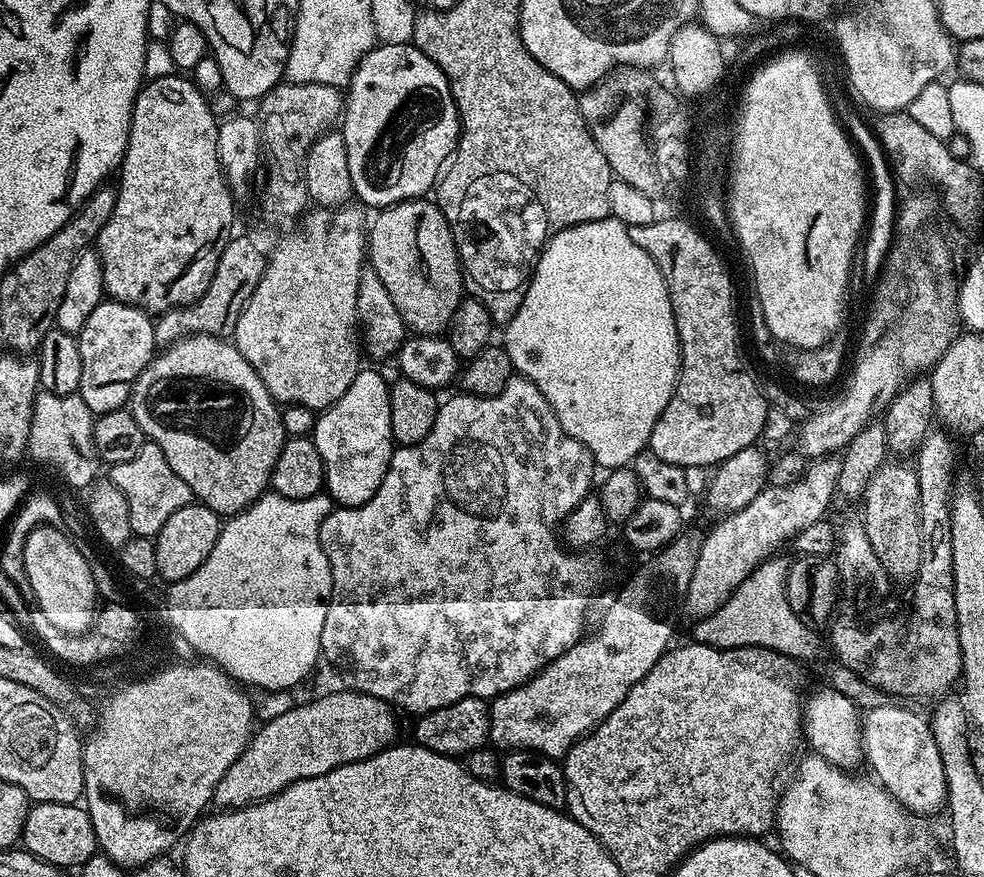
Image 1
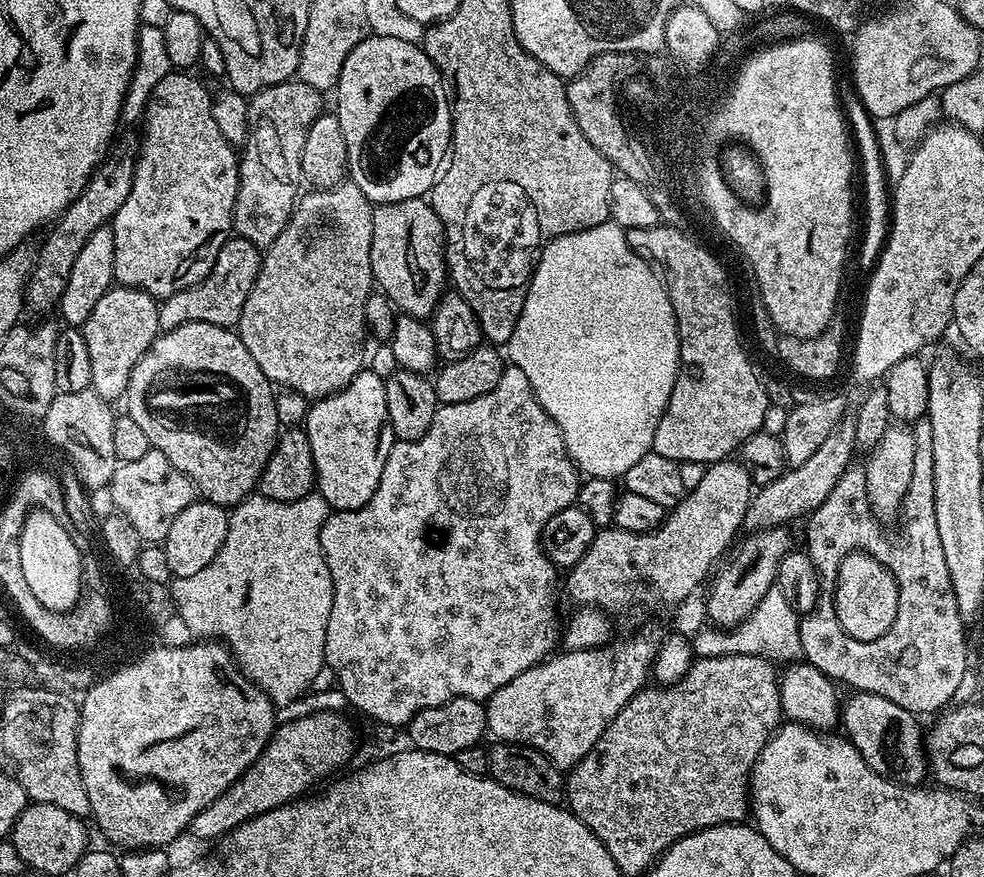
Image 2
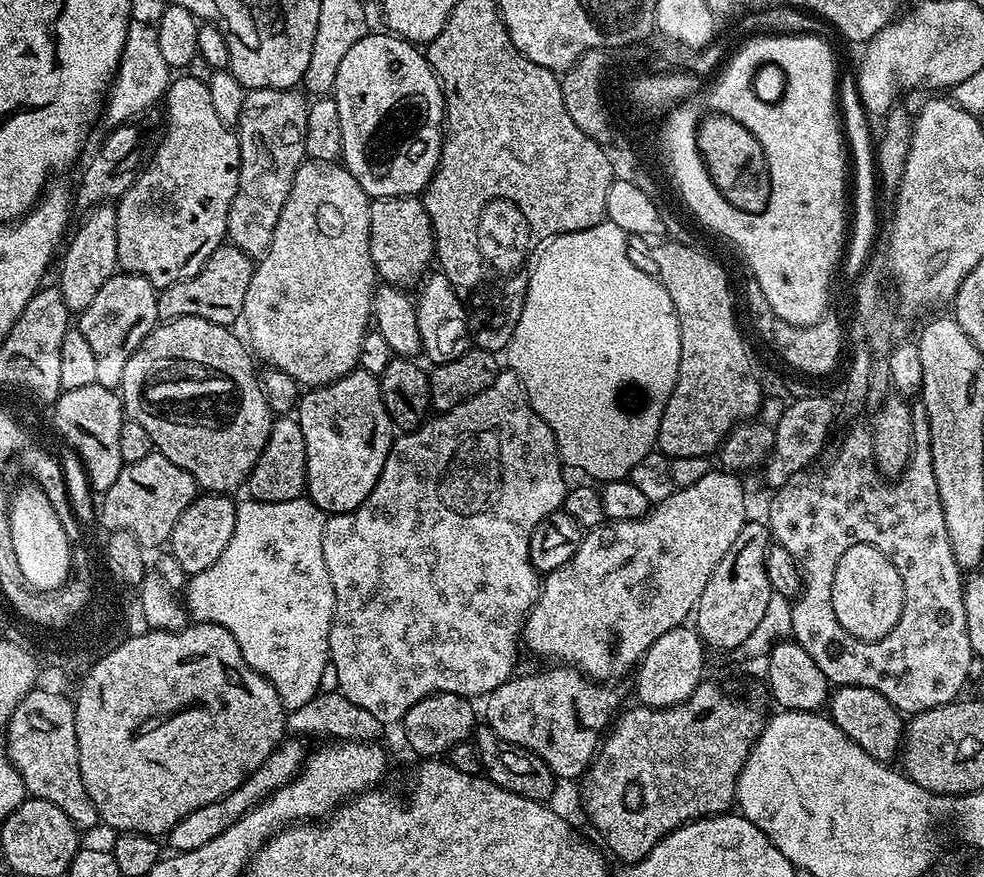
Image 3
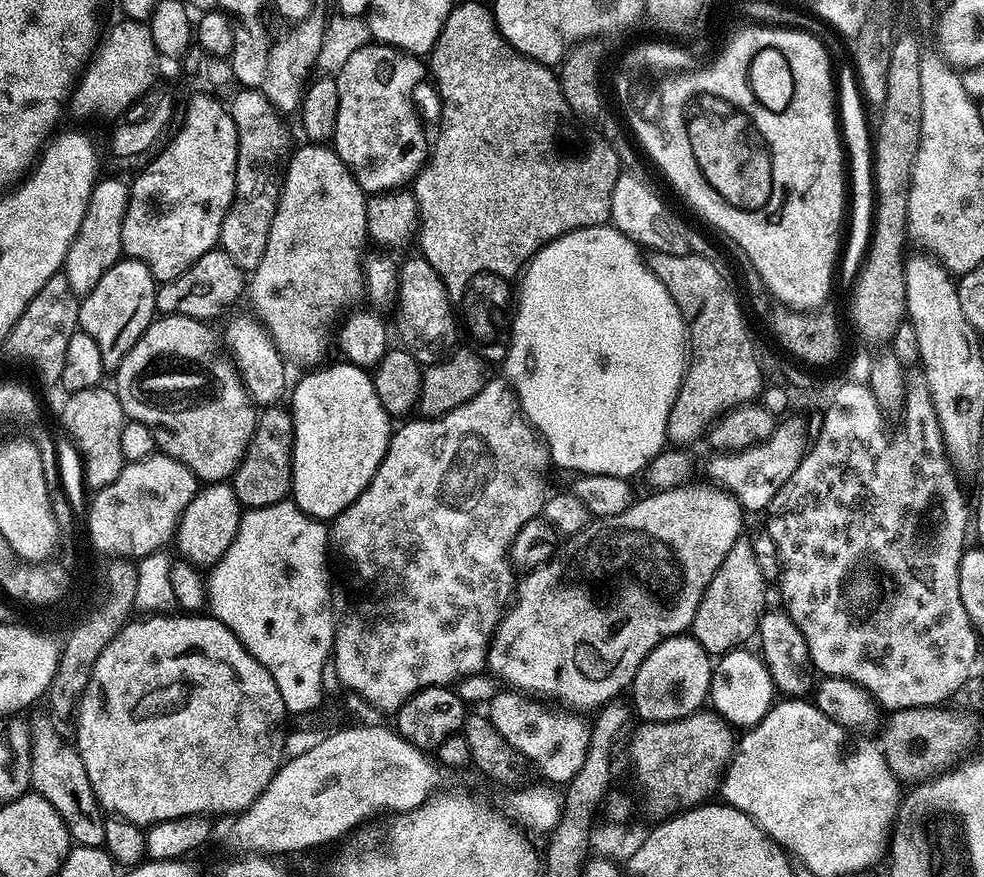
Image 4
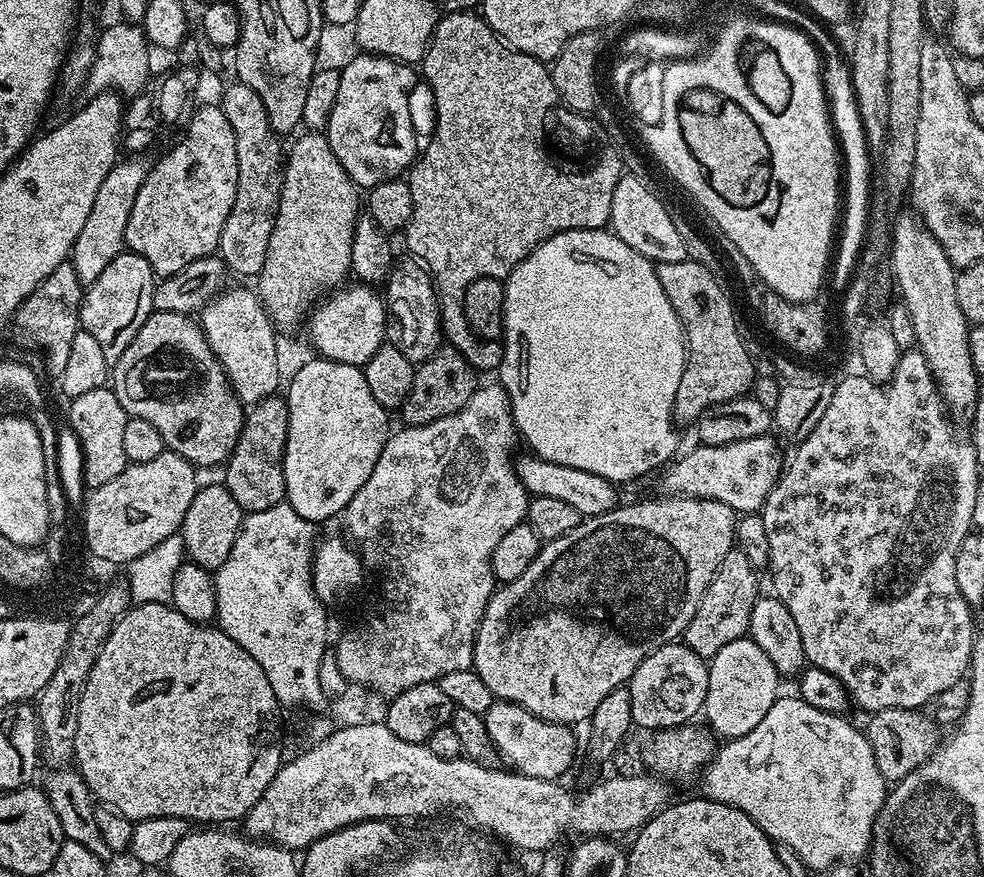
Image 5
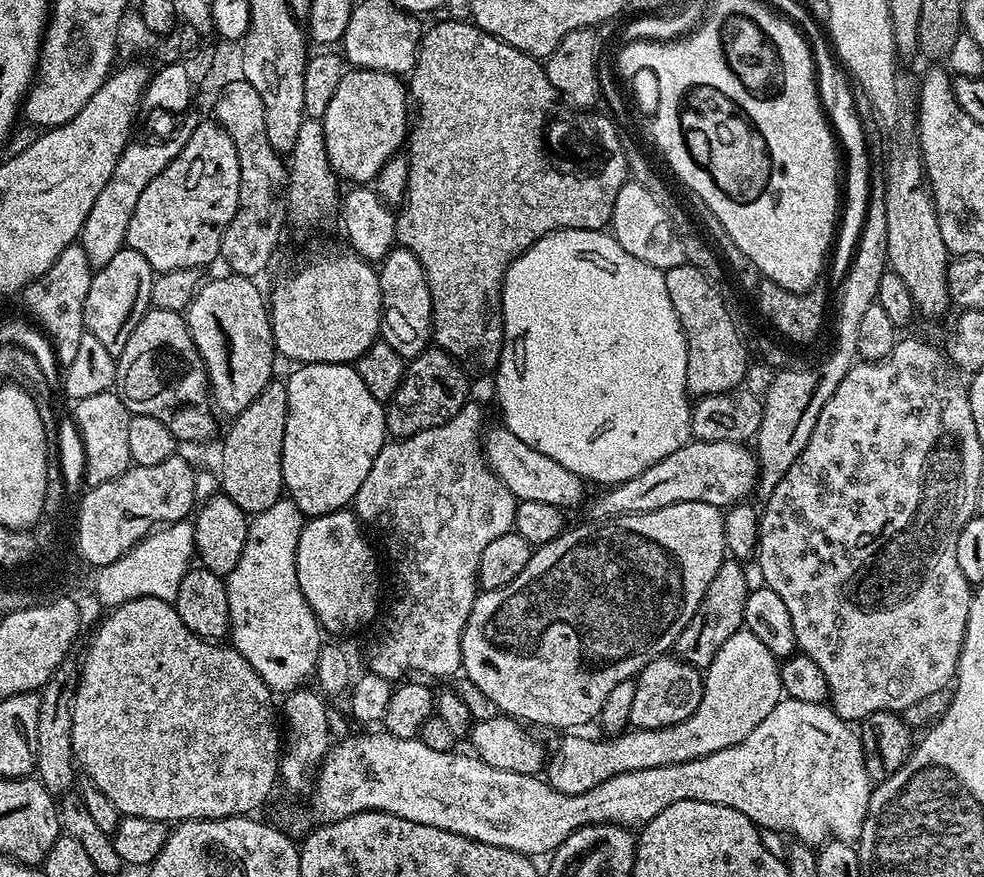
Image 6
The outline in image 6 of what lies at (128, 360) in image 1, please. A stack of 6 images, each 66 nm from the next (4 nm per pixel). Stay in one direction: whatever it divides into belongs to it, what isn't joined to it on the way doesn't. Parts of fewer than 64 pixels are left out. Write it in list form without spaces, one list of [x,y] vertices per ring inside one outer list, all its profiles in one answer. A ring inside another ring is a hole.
[[[127,246],[118,250],[118,254],[114,254],[106,266],[93,271],[90,291],[86,294],[84,326],[87,335],[98,338],[98,342],[102,342],[112,356],[119,358],[123,354],[130,334],[134,334],[134,326],[138,326],[138,322],[142,322],[148,313],[153,279],[150,262],[146,262],[138,250]]]

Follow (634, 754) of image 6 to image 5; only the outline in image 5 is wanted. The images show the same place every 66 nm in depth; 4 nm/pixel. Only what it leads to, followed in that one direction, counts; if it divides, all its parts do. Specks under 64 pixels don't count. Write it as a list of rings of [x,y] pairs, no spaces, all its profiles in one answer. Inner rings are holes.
[[[743,638],[722,646],[708,664],[709,689],[702,709],[702,716],[708,719],[707,727],[717,737],[735,738],[750,734],[778,699],[776,687],[782,683],[776,668],[762,654],[762,650],[750,638]]]

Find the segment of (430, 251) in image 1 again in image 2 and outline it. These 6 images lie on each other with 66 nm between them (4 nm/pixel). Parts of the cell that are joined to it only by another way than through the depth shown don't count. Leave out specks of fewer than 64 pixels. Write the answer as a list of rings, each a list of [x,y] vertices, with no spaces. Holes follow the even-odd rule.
[[[427,199],[381,204],[372,209],[370,266],[375,287],[392,301],[401,313],[427,321],[445,294],[448,265],[444,258],[444,227]]]

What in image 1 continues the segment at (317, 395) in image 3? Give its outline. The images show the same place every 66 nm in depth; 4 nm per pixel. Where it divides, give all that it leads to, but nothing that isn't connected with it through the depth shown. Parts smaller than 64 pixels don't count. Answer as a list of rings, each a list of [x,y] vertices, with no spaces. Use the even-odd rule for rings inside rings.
[[[365,367],[350,382],[350,390],[316,417],[310,439],[318,446],[318,454],[322,454],[327,495],[341,508],[357,508],[370,502],[378,486],[382,486],[382,478],[386,478],[394,451],[389,387],[375,367]]]

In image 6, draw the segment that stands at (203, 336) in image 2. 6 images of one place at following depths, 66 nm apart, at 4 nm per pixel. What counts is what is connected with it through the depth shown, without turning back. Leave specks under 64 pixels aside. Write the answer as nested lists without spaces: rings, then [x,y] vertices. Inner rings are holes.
[[[149,307],[142,322],[134,326],[134,334],[130,334],[126,350],[116,361],[114,388],[133,416],[150,414],[150,418],[158,418],[158,422],[162,422],[162,426],[166,426],[166,430],[170,430],[170,434],[174,434],[177,441],[208,440],[216,432],[217,417],[210,403],[208,371],[204,369],[202,358],[194,346],[188,321],[181,313]]]

